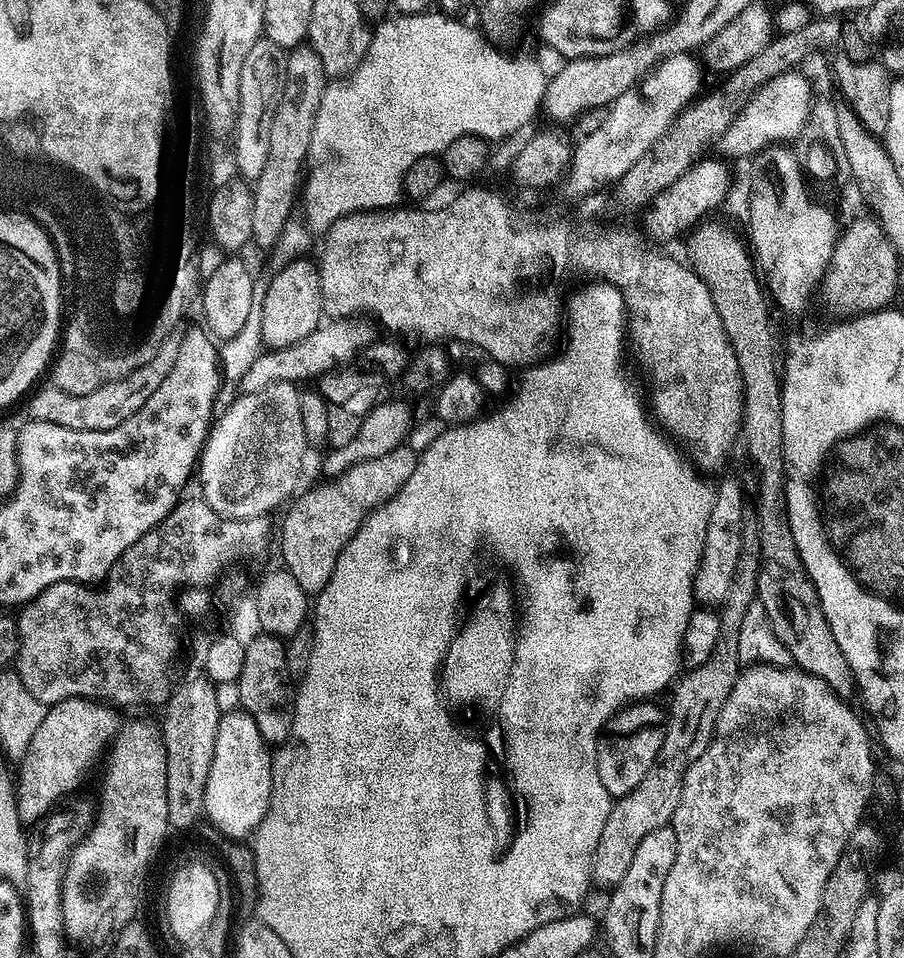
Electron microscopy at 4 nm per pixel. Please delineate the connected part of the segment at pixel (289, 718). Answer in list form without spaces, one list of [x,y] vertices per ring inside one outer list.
[[[260,634],[257,640],[247,641],[246,660],[238,681],[240,708],[258,726],[258,734],[265,745],[283,746],[292,737],[294,714],[296,713],[296,693],[292,672],[288,669],[288,652],[283,639],[275,635]]]

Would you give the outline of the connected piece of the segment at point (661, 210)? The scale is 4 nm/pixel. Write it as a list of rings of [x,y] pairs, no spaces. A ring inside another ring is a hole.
[[[701,158],[697,160],[680,178],[668,189],[658,193],[652,200],[648,212],[647,231],[653,237],[656,236],[676,236],[687,233],[693,226],[701,223],[705,219],[707,212],[712,212],[728,196],[732,184],[734,188],[734,174],[723,164],[725,161],[708,160],[710,158]]]

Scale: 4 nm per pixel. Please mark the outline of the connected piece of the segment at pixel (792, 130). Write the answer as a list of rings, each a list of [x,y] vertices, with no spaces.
[[[800,70],[780,74],[757,91],[743,108],[740,117],[730,125],[721,137],[718,148],[728,156],[752,156],[771,144],[784,144],[787,140],[795,141],[804,135],[814,107],[813,85]]]

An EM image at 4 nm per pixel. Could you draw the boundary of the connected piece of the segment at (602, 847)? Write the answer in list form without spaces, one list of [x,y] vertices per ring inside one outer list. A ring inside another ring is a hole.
[[[725,603],[719,613],[720,640],[712,656],[708,661],[693,667],[689,676],[679,677],[675,685],[676,693],[675,688],[671,693],[672,712],[670,708],[663,725],[662,750],[656,755],[654,766],[650,766],[646,778],[642,778],[642,782],[638,782],[638,786],[634,786],[630,794],[619,797],[613,803],[606,818],[606,826],[602,826],[598,846],[594,846],[592,855],[590,880],[595,887],[597,884],[605,890],[615,888],[618,882],[622,882],[642,838],[646,838],[646,834],[651,834],[654,830],[671,825],[674,810],[678,810],[678,802],[682,798],[686,770],[690,770],[692,763],[702,758],[706,746],[710,746],[712,736],[716,733],[718,714],[736,684],[736,679],[740,677],[742,664],[738,654],[738,634],[746,610],[747,606],[738,608],[738,604]]]

